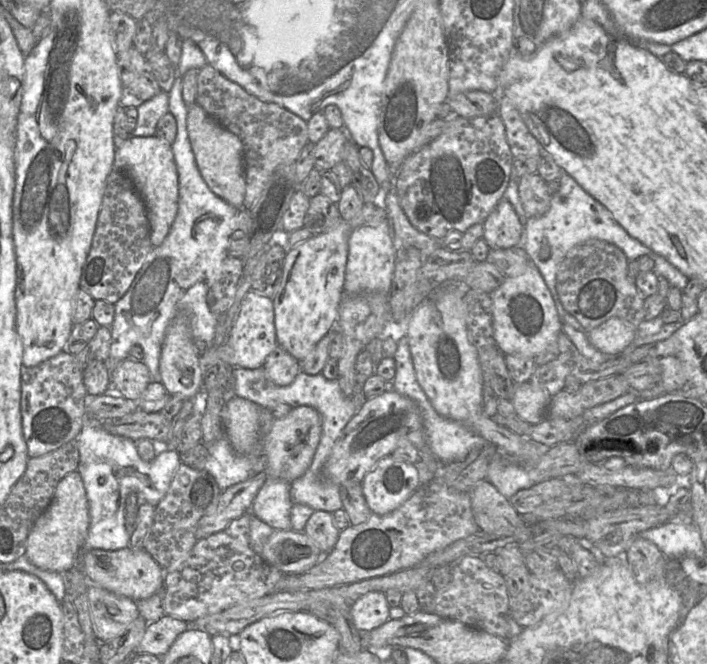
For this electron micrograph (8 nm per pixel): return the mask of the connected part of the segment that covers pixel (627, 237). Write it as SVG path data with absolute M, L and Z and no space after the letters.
M562 173L559 190L552 194L550 208L542 216L527 219L522 233L522 246L529 255L532 263L541 273L556 306L562 324L567 323L576 330L582 330L579 322L562 306L556 289L556 276L558 268L566 254L574 246L589 240L601 240L617 246L623 251L630 261L638 260L642 256L651 257L654 262L654 271L658 276L663 276L670 286L683 290L689 278L681 273L664 257L654 253L637 239L633 238L614 218L613 214L599 201L588 194L569 174Z

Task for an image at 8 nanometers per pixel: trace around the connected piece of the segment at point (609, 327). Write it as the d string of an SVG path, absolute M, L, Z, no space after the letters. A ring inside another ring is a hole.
M612 317L586 333L597 350L606 355L618 355L633 342L637 329L621 318Z

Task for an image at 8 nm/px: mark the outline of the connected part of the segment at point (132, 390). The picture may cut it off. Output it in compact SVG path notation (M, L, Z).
M127 358L110 369L110 390L130 400L137 400L150 382L160 381L153 380L147 366L139 360Z

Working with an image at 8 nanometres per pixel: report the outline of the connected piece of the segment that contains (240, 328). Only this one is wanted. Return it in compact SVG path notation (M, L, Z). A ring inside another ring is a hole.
M250 290L242 300L237 319L225 343L217 347L217 356L233 368L257 369L263 367L276 346L273 300Z

